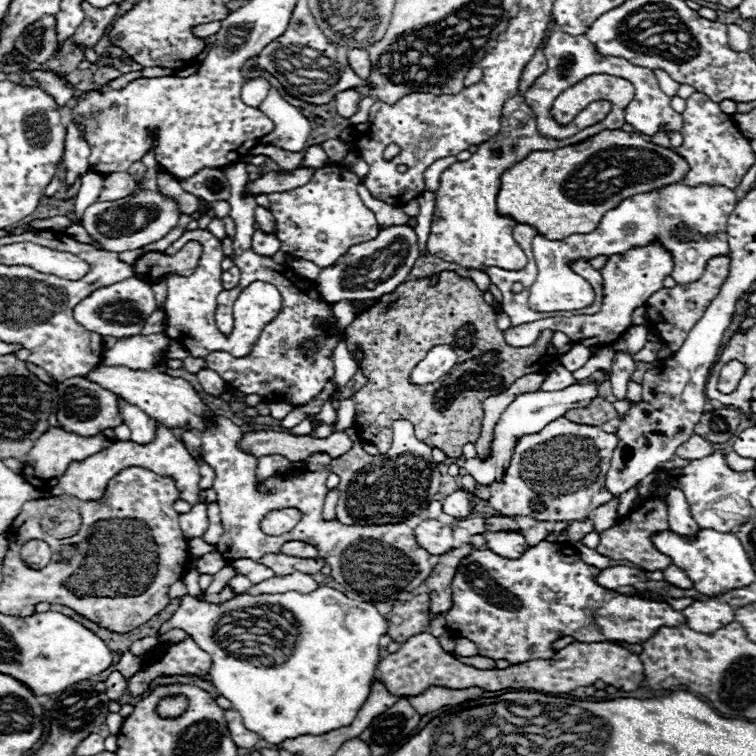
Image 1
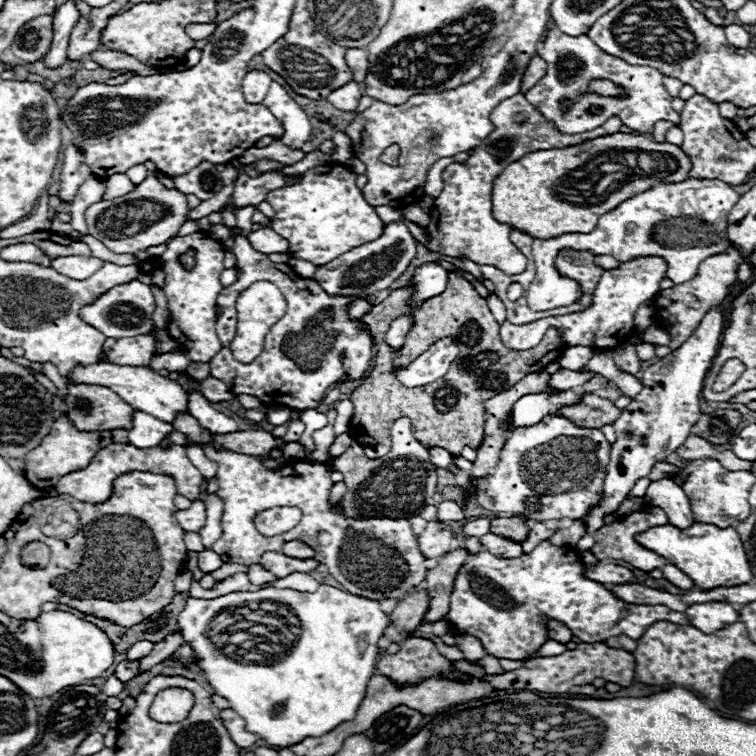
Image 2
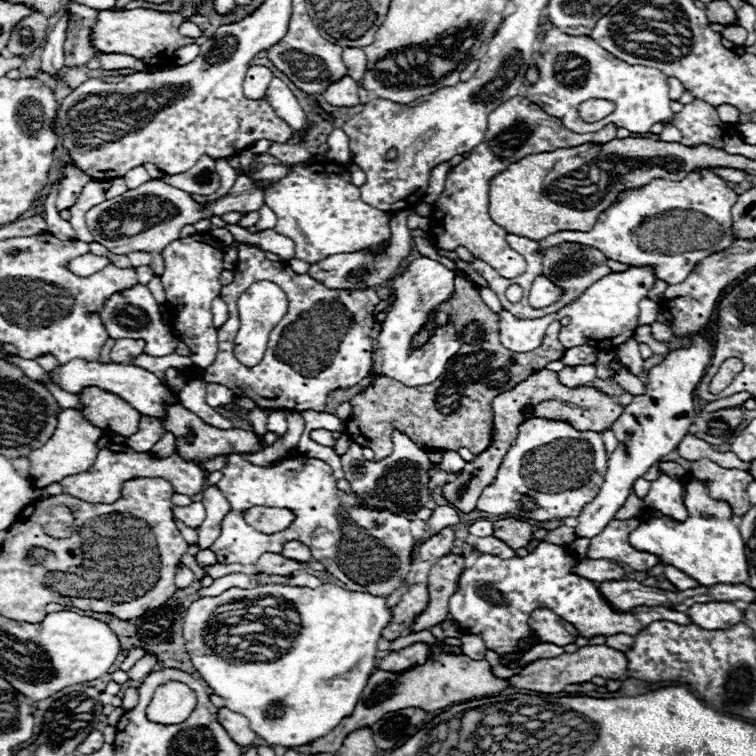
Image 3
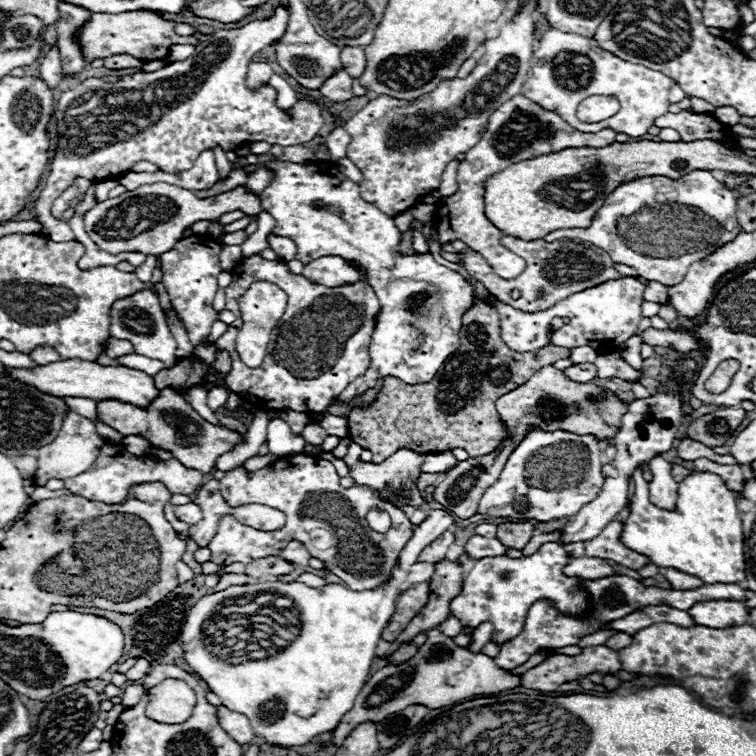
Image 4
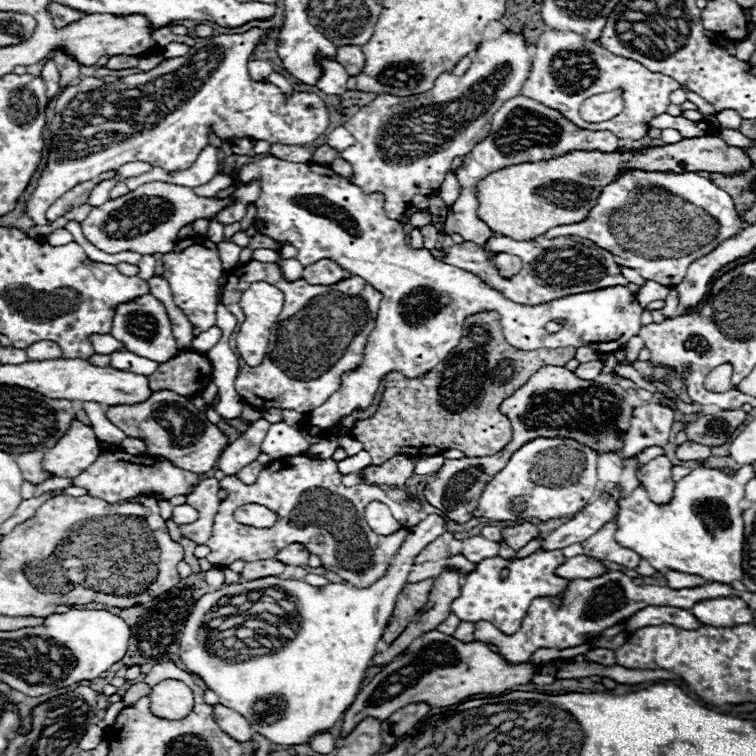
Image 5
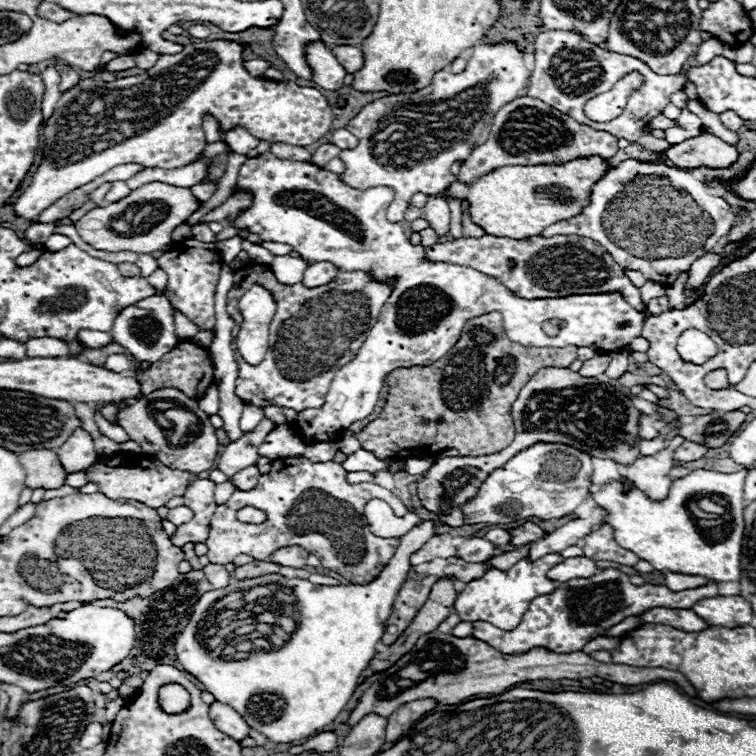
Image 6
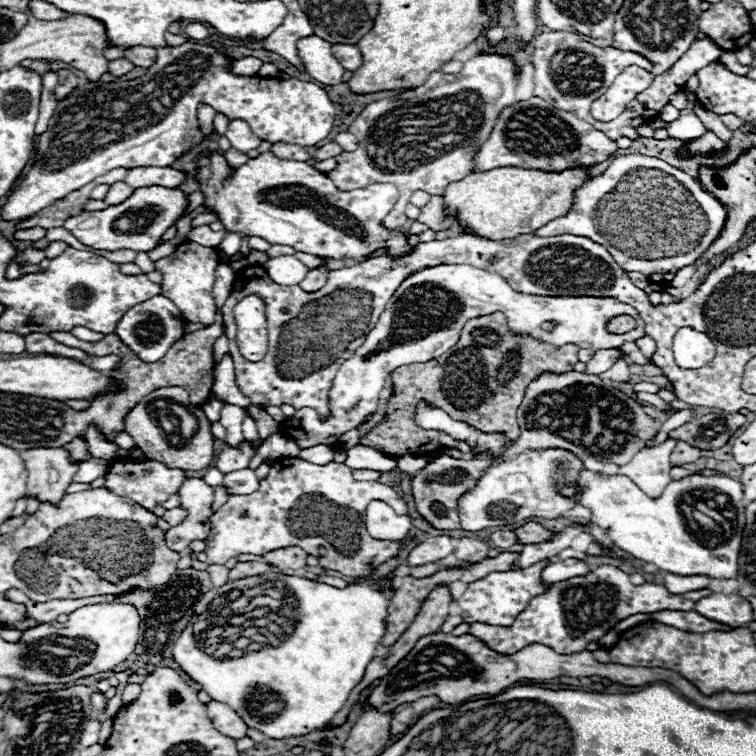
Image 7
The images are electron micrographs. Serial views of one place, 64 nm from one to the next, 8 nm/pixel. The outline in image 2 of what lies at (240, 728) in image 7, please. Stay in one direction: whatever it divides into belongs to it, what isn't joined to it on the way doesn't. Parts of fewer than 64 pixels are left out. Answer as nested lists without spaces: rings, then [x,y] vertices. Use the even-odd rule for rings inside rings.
[[[226,708],[226,710],[220,712],[220,718],[222,718],[226,730],[230,732],[232,740],[234,740],[240,748],[254,746],[254,742],[258,740],[258,736],[256,736],[254,732],[248,732],[248,730],[246,730],[246,722],[244,722],[242,716],[238,716],[236,712],[232,712],[230,708]]]

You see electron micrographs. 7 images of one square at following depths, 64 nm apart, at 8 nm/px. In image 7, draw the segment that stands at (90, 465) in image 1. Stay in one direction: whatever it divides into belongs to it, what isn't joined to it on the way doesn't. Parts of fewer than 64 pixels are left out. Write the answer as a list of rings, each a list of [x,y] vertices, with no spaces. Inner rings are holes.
[[[118,460],[118,462],[114,462],[110,466],[110,472],[106,474],[106,484],[104,486],[112,488],[112,492],[116,492],[118,496],[132,498],[140,506],[152,510],[156,504],[162,504],[172,494],[176,494],[176,488],[180,488],[182,480],[184,480],[184,472],[182,470],[170,470],[160,462],[152,462],[152,460],[144,460],[144,462]]]

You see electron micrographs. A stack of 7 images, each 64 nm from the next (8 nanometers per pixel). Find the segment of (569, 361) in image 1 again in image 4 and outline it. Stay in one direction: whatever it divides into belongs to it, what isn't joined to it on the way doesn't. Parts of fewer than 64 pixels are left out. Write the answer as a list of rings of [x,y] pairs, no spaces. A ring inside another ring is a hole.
[[[578,346],[572,350],[572,356],[570,360],[576,362],[576,364],[584,364],[584,362],[594,362],[596,360],[596,350],[590,348],[590,346]]]

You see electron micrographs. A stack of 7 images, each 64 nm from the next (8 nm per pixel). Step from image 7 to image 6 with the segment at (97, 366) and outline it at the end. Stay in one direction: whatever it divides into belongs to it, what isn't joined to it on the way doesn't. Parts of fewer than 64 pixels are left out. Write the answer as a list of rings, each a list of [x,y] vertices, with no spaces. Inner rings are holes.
[[[112,354],[107,358],[102,367],[116,373],[126,370],[126,374],[134,374],[136,372],[136,360],[124,354]]]

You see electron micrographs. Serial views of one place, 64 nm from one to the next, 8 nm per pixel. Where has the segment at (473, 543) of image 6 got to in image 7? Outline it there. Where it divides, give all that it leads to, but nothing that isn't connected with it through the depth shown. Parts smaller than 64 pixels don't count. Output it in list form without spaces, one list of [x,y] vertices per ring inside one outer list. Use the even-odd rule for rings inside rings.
[[[462,538],[462,540],[458,540],[458,544],[454,548],[454,556],[464,562],[480,562],[486,558],[488,550],[490,548],[486,542],[480,542],[474,538]]]

